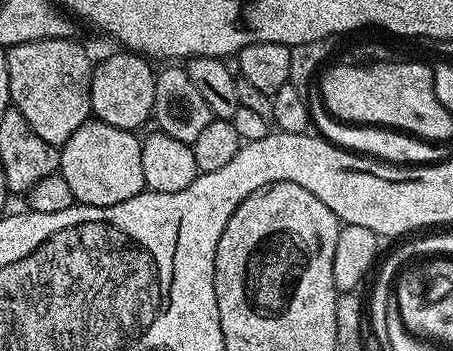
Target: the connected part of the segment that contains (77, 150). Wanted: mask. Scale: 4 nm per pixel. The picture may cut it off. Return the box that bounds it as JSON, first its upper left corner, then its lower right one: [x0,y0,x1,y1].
[59,120,145,206]

